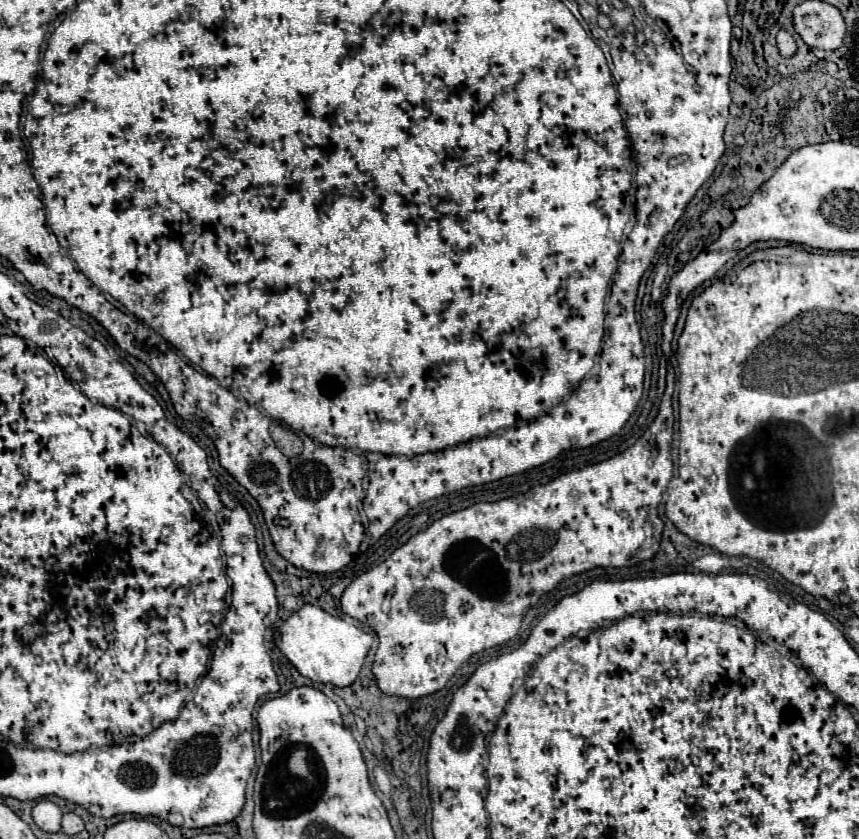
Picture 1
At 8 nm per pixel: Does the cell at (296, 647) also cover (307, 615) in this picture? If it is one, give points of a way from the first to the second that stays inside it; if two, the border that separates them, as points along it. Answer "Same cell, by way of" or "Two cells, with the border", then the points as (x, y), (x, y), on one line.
Same cell, by way of (303, 631)

